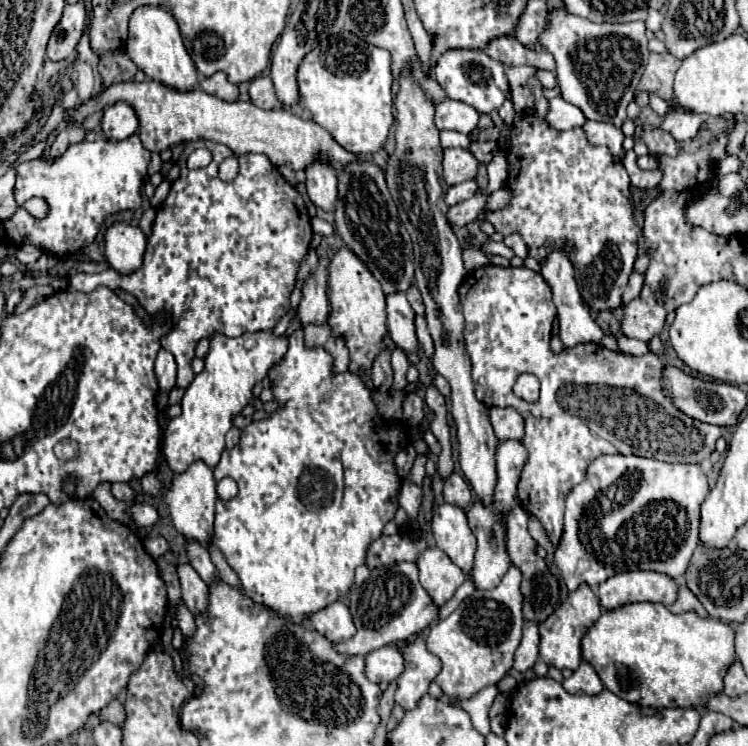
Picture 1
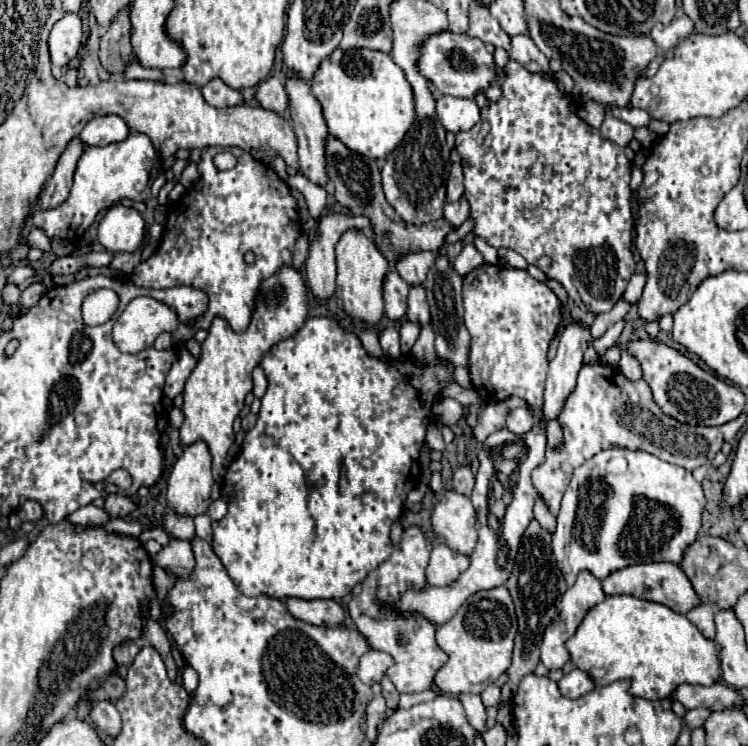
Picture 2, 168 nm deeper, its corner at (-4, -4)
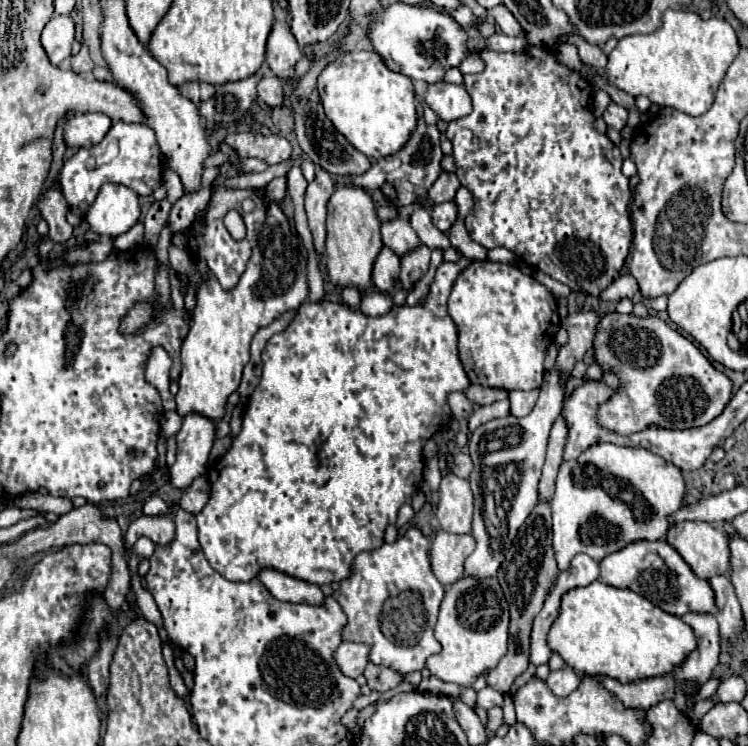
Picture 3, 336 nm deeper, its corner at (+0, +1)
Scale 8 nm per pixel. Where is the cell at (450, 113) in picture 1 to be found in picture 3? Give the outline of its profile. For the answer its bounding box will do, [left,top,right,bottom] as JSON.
[424,82,472,122]

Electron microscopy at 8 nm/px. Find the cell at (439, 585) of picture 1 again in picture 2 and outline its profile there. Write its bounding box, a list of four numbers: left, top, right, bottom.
[426,543,470,585]

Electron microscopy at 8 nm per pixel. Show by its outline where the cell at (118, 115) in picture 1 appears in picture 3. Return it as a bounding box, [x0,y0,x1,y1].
[64,112,112,148]

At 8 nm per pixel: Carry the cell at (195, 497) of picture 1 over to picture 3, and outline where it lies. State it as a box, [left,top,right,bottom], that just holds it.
[170,414,214,490]

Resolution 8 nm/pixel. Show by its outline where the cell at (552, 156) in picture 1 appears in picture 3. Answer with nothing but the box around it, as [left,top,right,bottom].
[446,46,632,296]

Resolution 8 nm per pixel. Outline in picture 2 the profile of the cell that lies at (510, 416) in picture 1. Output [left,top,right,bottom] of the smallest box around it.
[506,407,534,433]

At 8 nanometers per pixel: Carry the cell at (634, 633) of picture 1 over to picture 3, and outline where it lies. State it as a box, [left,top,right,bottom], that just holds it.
[548,580,696,684]

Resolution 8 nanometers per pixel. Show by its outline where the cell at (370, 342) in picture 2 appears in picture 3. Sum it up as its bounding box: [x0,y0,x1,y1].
[342,288,362,310]

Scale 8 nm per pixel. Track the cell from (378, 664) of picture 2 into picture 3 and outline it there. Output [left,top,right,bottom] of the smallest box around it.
[336,642,370,678]

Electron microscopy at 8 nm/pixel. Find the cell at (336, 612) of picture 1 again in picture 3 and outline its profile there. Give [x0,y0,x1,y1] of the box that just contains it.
[260,570,324,604]

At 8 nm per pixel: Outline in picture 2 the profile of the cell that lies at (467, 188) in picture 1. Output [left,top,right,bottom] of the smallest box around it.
[444,197,470,227]

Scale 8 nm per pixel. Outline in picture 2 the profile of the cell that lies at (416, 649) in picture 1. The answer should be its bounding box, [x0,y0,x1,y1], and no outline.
[346,527,448,693]

